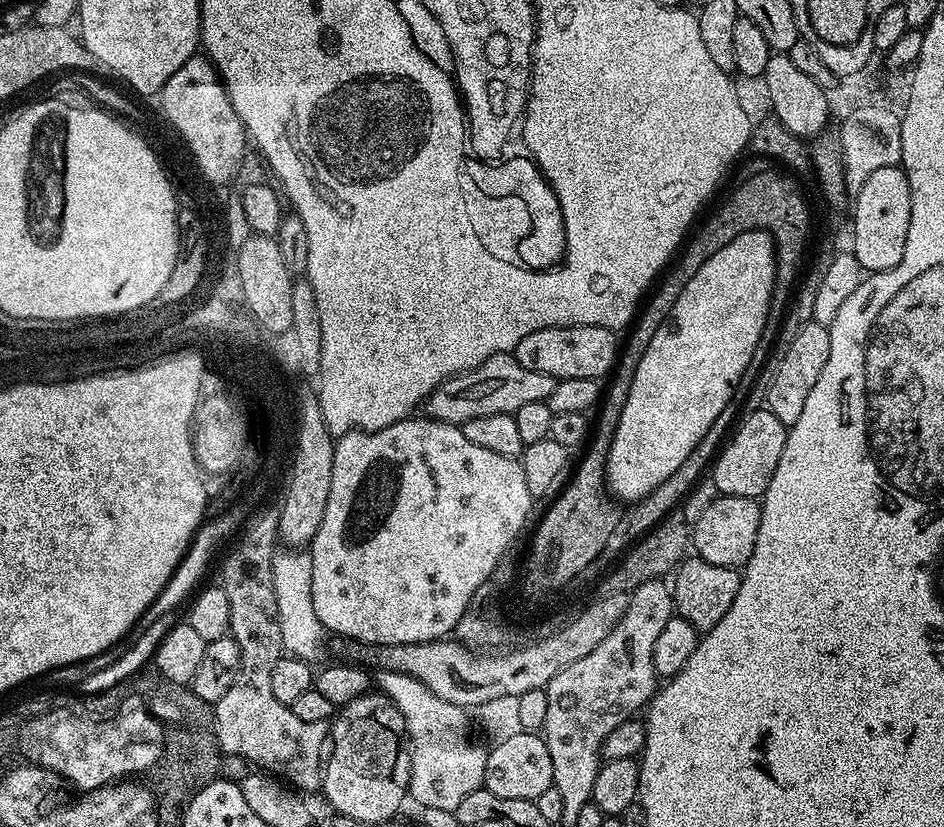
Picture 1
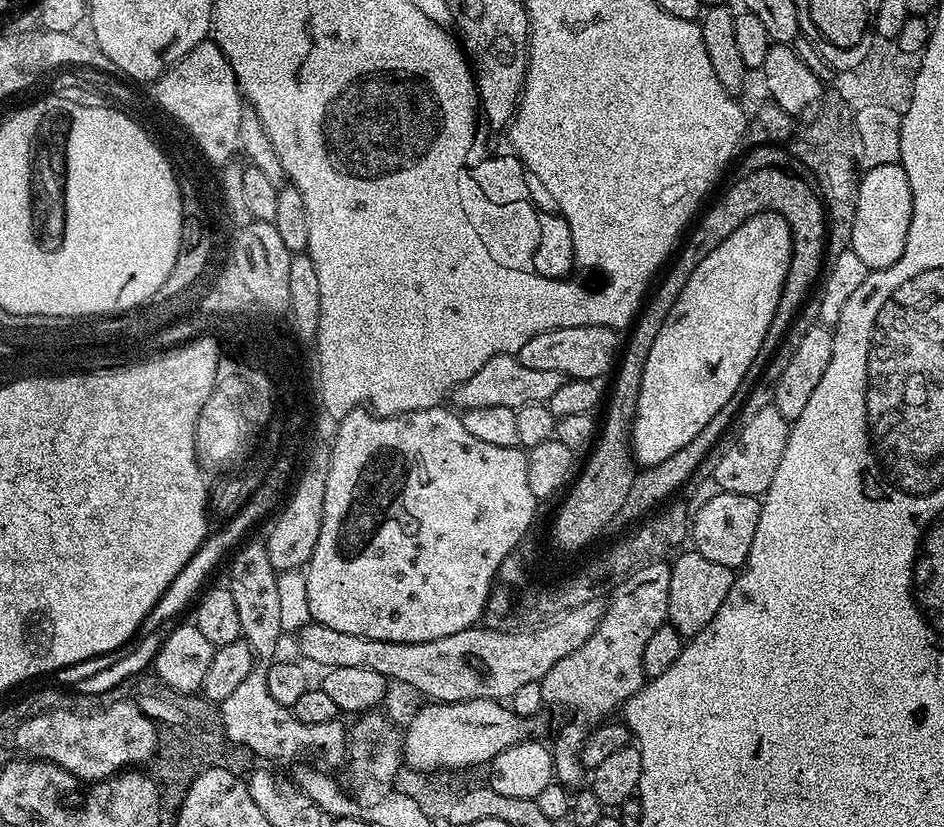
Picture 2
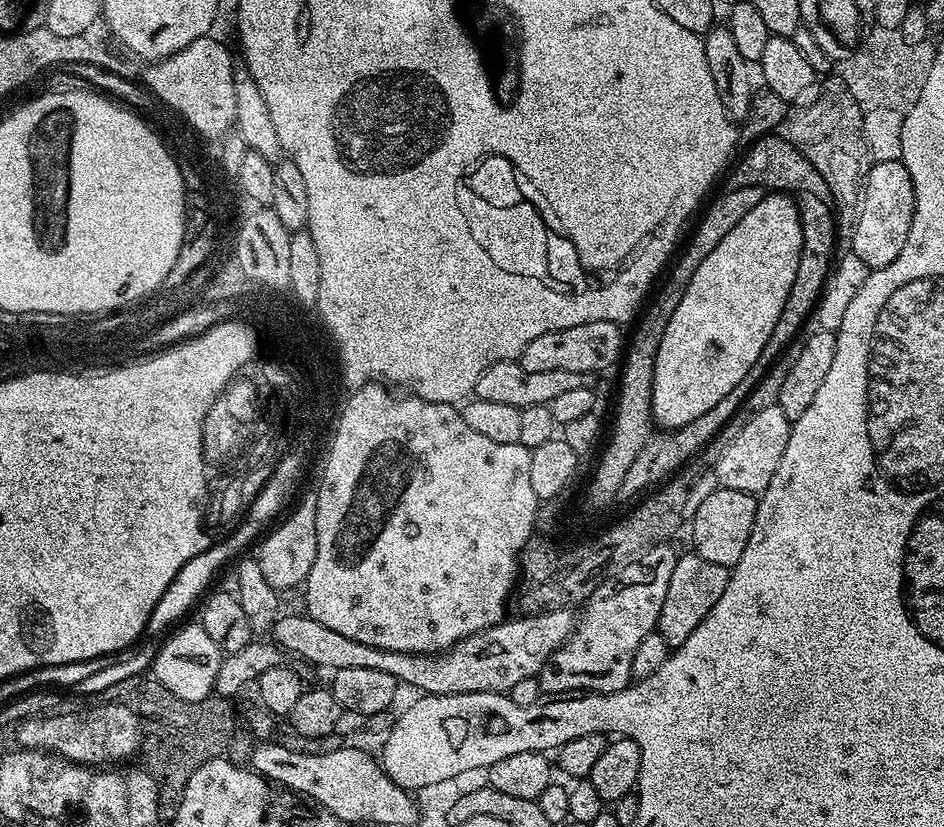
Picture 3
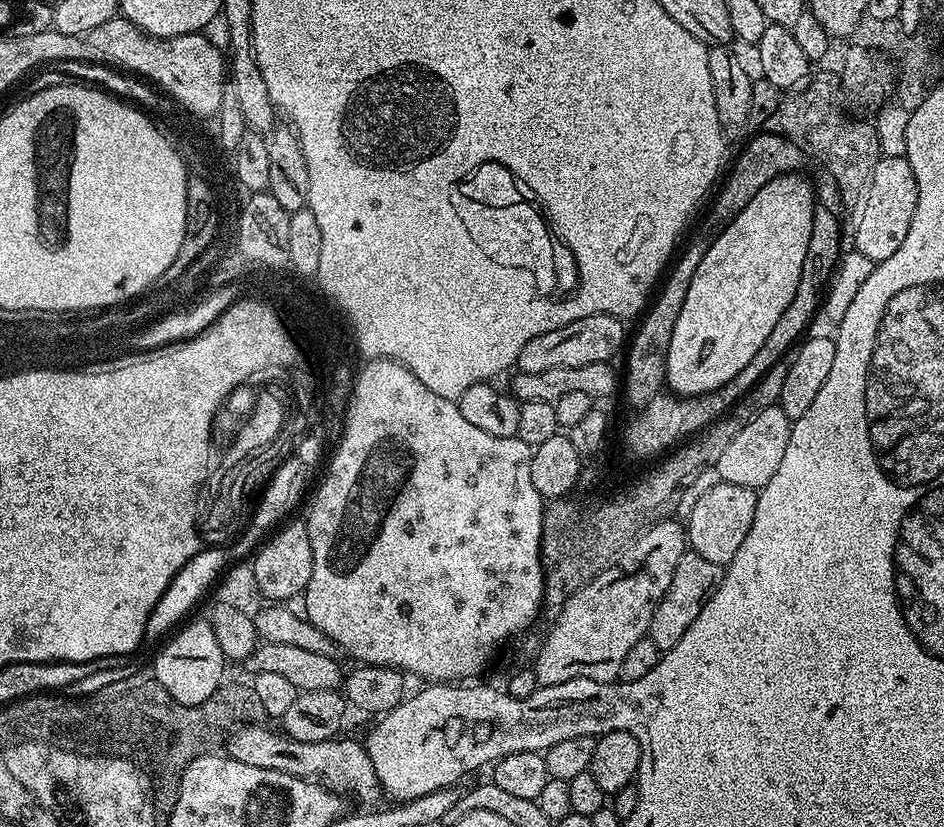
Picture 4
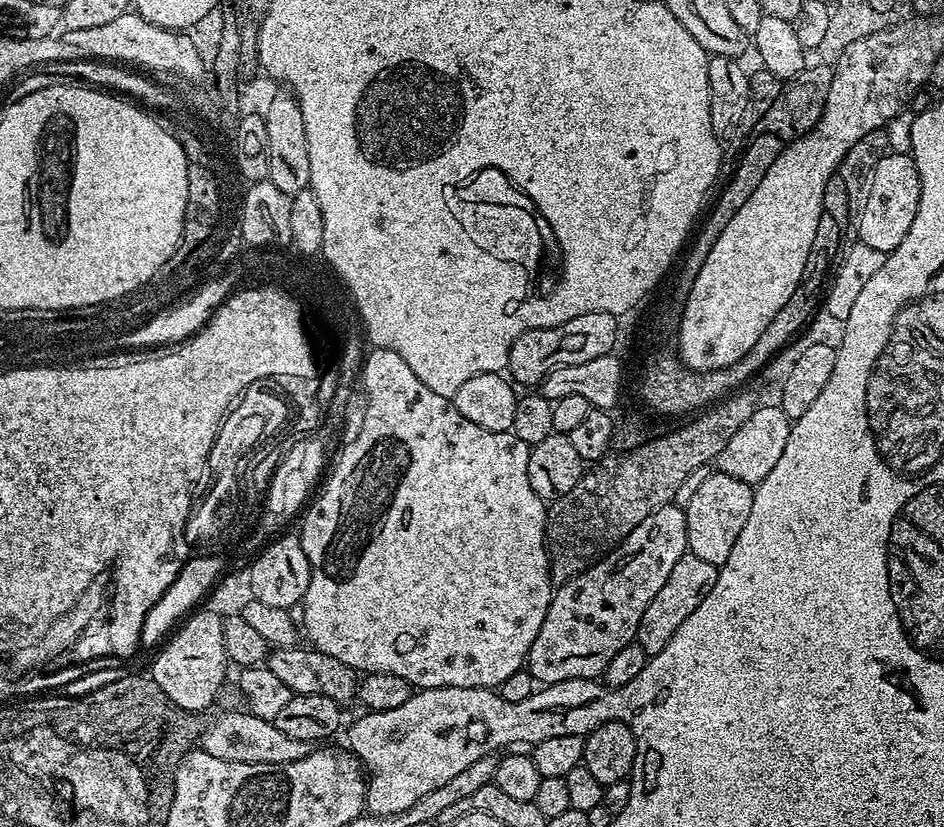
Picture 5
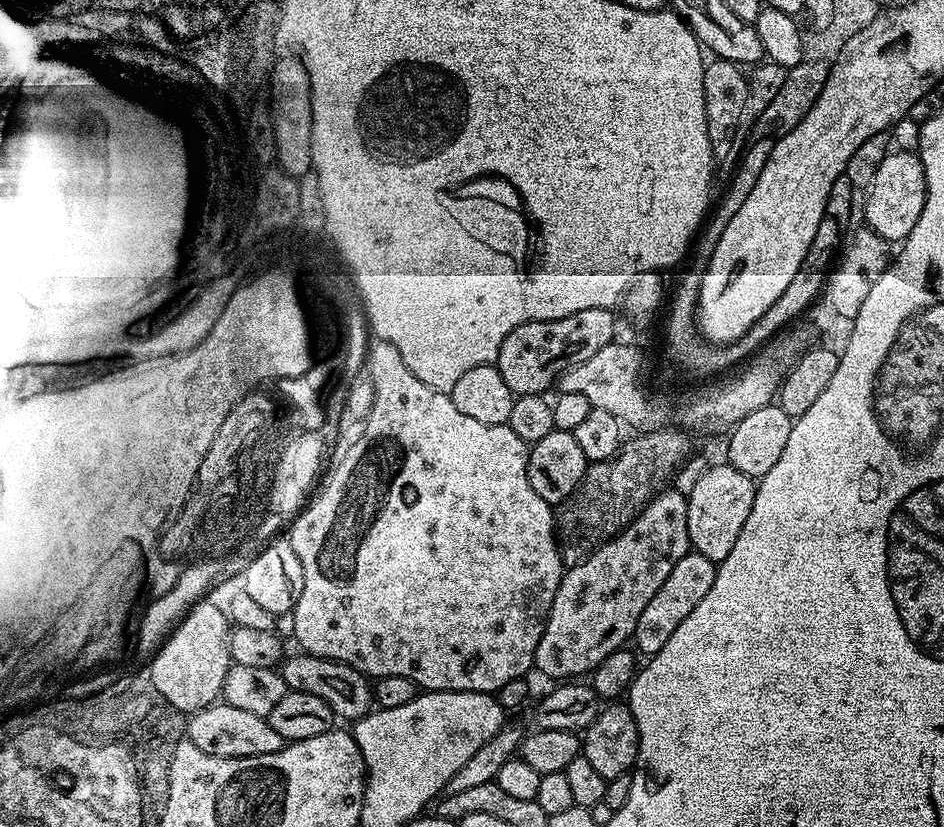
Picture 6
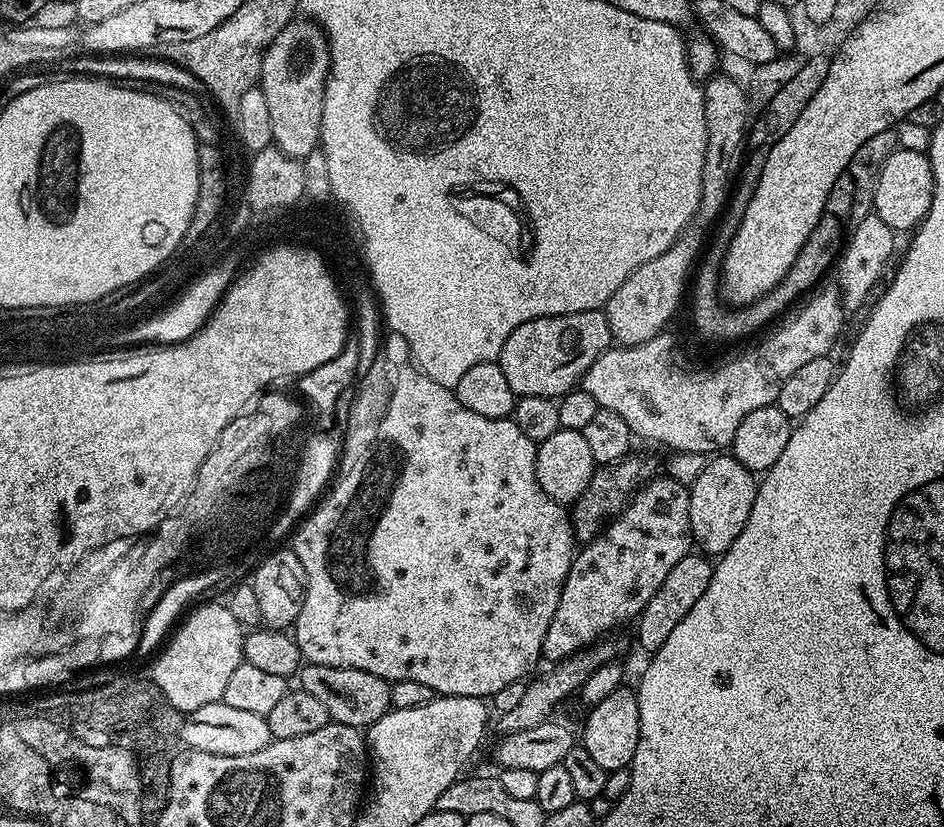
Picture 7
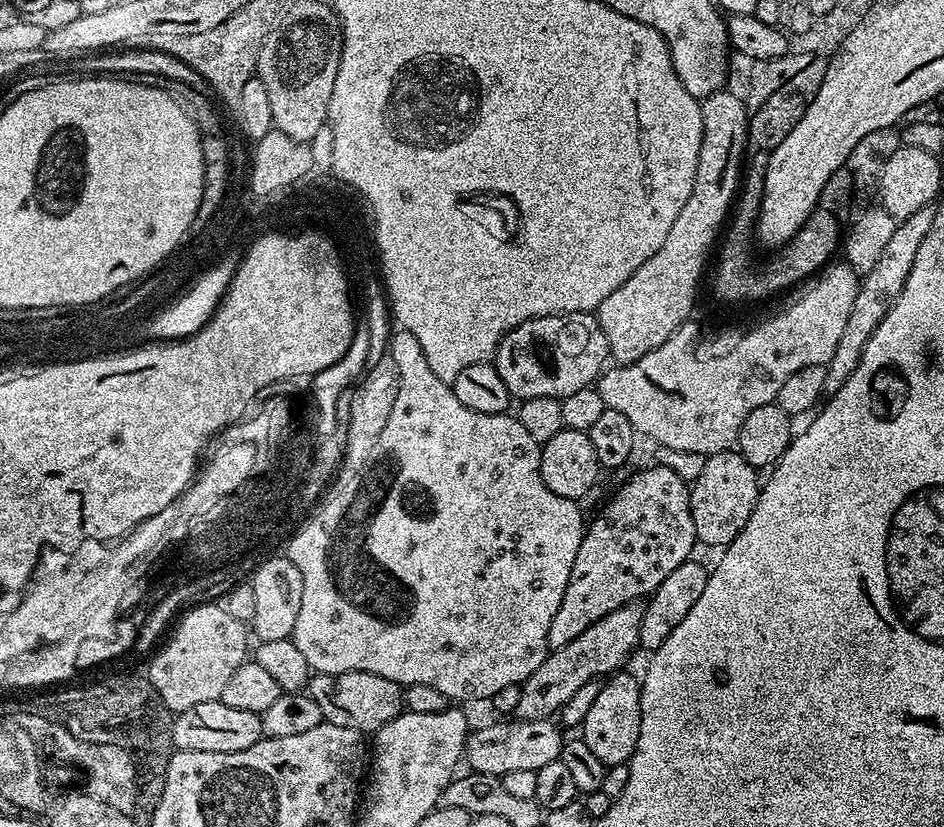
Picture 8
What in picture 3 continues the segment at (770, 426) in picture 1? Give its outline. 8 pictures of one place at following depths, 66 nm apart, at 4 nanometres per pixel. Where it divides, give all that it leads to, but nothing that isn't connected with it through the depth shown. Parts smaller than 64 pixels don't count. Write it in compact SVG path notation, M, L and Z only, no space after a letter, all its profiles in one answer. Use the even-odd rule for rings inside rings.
M779 404L758 410L758 414L754 414L746 426L742 426L742 431L734 434L726 450L722 450L714 469L717 485L730 490L763 494L782 462L782 454L786 454L786 442L792 433L792 426L793 421L782 414Z

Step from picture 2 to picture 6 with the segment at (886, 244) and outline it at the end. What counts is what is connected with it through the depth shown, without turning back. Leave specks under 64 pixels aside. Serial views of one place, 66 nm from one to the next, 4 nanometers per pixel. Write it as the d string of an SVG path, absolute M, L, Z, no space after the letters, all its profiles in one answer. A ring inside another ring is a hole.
M889 151L888 156L882 158L882 166L878 166L866 194L863 223L884 240L903 242L910 230L914 230L918 218L922 218L922 206L926 206L926 174L919 155Z

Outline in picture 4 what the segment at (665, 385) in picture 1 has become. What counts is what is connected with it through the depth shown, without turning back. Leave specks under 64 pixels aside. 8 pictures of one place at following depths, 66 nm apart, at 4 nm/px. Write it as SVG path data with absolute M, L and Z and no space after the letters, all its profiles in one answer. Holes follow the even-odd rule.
M783 174L776 176L772 181L766 182L764 186L746 203L746 206L734 219L725 226L720 234L713 238L712 245L706 251L706 256L702 258L697 270L690 280L690 288L686 293L685 301L682 303L681 313L674 324L673 333L670 334L670 344L668 353L665 356L665 381L667 387L680 398L699 398L708 392L719 392L721 386L730 382L734 377L740 376L746 366L750 366L750 358L762 350L762 342L770 338L770 330L778 323L778 318L782 318L782 310L790 306L794 294L798 290L798 282L802 278L802 262L806 262L806 246L810 246L810 234L814 226L814 214L816 213L817 199L814 191L814 184L811 179L802 176L803 174Z

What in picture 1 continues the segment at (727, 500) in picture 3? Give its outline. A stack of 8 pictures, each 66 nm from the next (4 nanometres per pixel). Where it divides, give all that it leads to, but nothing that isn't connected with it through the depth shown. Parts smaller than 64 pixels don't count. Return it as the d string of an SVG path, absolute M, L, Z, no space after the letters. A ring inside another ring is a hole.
M717 495L716 500L702 510L702 518L691 525L690 544L695 555L706 562L714 562L714 566L743 569L750 554L754 554L754 542L758 542L760 505L761 501L751 496Z

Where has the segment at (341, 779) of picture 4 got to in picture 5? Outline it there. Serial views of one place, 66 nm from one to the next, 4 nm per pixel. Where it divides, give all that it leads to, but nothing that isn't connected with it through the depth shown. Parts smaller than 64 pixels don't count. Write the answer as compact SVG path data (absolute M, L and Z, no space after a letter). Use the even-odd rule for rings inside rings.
M241 710L236 712L221 711L220 717L203 729L198 741L199 747L214 758L226 758L226 762L250 762L251 764L285 764L298 758L306 758L310 745L298 742L298 738L289 738L278 730L273 721L258 718L253 712Z

